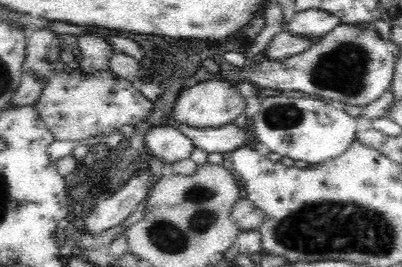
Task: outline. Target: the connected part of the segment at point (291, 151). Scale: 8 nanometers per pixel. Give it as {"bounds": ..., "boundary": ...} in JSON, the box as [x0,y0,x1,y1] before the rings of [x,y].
{"bounds":[250,93,356,165],"boundary":[[[298,93],[267,96],[258,103],[259,110],[250,126],[264,151],[277,152],[282,157],[303,160],[312,165],[341,156],[356,140],[355,117],[337,108],[336,103]]]}

